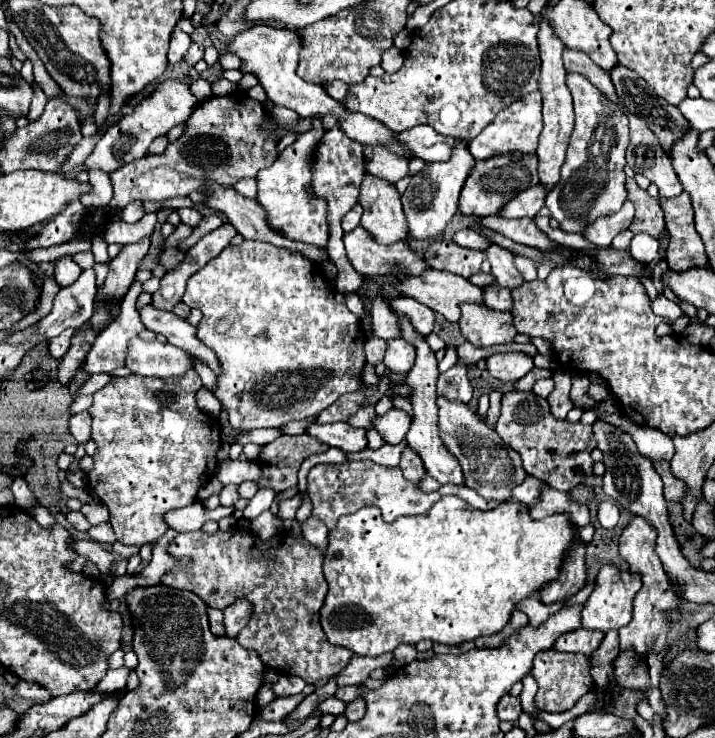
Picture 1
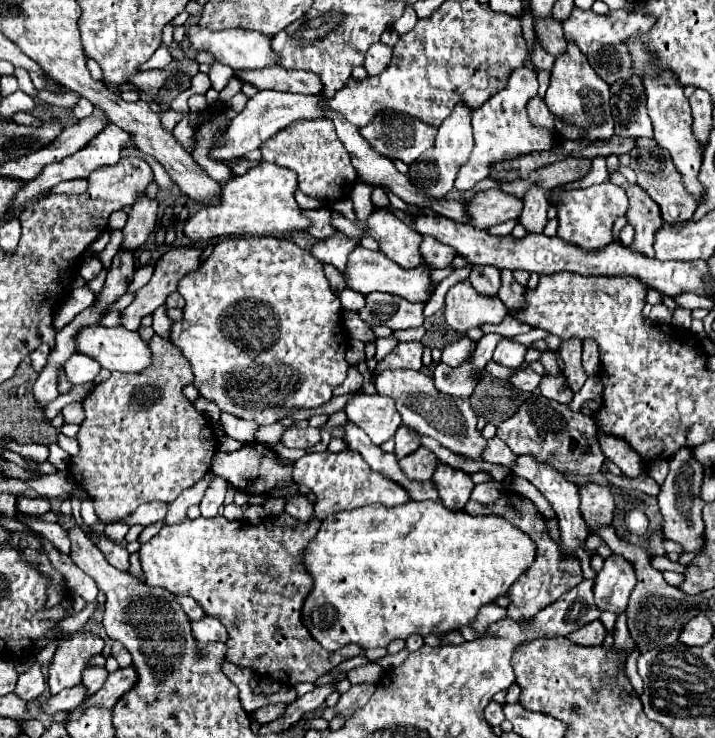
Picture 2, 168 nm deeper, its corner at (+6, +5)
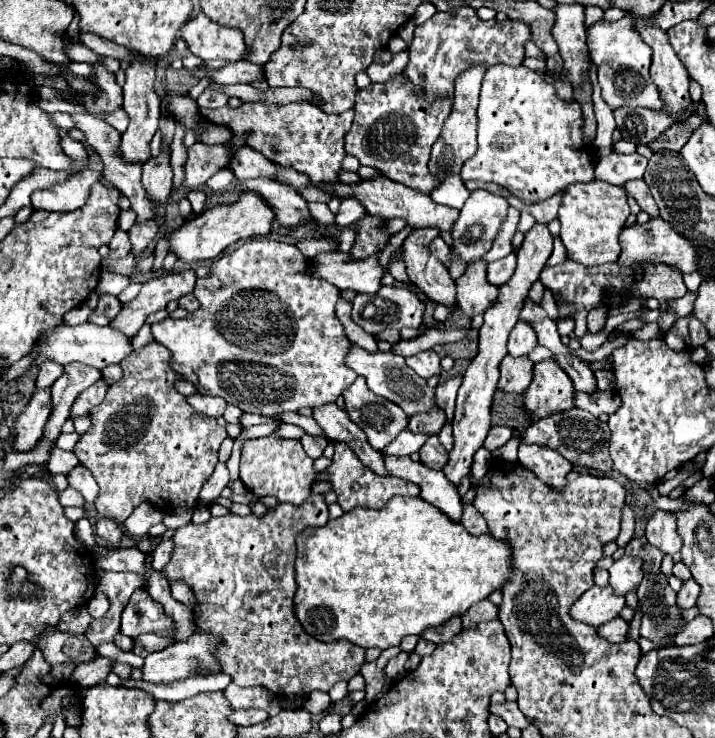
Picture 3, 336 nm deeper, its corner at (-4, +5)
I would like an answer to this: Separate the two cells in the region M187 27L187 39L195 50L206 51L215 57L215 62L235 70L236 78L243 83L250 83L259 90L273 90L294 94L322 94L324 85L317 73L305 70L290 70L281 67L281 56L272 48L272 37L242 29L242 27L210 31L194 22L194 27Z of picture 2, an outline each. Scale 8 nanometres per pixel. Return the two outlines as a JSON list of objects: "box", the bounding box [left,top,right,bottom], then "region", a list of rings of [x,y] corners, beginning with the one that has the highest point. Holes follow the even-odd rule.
[{"box":[187,22,281,71],"region":[[[194,22],[194,27],[187,27],[187,39],[195,50],[206,51],[215,57],[215,62],[224,63],[224,65],[235,71],[253,71],[262,70],[267,67],[275,67],[281,62],[281,56],[272,48],[272,37],[242,29],[242,27],[228,28],[218,31],[210,31]]]},{"box":[235,67,324,94],"region":[[[267,67],[262,70],[235,71],[236,78],[250,83],[259,90],[273,90],[294,94],[322,94],[324,85],[317,73],[305,70],[290,70],[281,67]]]}]

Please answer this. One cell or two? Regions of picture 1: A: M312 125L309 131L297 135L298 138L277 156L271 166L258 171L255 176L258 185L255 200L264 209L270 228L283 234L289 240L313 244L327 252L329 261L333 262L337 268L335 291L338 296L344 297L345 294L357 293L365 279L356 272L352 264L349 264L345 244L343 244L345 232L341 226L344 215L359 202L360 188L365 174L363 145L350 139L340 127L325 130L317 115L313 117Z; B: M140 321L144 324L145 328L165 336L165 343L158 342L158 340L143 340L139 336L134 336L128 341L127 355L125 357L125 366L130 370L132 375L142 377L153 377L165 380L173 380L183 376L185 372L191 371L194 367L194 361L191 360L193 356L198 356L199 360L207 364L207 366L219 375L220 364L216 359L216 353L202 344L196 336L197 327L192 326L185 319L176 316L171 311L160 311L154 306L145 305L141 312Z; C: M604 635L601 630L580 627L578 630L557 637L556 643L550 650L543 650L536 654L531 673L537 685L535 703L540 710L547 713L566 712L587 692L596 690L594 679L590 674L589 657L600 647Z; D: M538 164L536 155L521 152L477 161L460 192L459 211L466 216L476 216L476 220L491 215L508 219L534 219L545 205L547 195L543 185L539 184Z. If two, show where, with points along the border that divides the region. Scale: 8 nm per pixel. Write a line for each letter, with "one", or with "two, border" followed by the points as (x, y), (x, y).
A: two, border (325, 130), (311, 154), (309, 182), (311, 191), (326, 205), (328, 229), (324, 248)
B: two, border (165, 341), (167, 340), (189, 353)
C: two, border (553, 647), (560, 651), (572, 651), (589, 656)
D: two, border (538, 184), (527, 187), (514, 195), (497, 214)

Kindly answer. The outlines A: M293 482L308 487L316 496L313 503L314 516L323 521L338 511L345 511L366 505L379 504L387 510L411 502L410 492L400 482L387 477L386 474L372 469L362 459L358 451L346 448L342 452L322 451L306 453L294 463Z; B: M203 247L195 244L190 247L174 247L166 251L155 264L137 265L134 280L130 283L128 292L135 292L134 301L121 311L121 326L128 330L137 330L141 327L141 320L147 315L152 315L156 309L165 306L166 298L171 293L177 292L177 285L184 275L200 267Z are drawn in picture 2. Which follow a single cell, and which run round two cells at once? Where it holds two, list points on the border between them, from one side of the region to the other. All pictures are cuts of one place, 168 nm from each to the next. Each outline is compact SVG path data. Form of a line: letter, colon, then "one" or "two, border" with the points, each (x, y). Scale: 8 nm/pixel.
A: one
B: two, border (155, 264), (149, 281), (135, 292)

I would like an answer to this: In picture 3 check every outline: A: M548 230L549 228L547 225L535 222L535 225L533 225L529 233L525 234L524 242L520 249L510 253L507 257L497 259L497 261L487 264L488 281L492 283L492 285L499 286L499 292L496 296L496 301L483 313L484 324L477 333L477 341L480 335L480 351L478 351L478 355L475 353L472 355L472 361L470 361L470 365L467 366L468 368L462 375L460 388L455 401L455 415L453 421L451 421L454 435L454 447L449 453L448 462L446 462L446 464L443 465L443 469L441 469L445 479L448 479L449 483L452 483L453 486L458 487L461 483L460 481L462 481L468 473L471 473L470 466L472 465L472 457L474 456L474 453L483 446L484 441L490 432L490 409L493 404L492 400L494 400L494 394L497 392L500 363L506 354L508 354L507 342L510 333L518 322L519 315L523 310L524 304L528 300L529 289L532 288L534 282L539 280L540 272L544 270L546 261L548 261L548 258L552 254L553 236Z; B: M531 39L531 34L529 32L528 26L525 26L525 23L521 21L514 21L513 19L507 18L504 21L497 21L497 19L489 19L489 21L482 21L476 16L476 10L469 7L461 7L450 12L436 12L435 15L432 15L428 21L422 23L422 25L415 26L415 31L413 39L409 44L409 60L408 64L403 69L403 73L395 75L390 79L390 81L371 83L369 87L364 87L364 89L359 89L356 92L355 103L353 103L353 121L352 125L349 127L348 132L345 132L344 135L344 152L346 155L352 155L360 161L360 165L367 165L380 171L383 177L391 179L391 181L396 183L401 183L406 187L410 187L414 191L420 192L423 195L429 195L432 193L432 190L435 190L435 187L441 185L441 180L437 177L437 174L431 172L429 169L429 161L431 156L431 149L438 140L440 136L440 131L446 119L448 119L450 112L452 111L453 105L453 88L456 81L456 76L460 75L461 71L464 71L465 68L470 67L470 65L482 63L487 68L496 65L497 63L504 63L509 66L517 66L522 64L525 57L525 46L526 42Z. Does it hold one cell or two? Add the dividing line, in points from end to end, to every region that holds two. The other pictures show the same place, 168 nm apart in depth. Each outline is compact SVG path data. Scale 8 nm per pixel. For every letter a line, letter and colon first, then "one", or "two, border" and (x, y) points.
A: two, border (514, 251), (516, 258), (515, 267), (507, 280), (499, 286)
B: two, border (402, 73), (414, 83), (417, 83), (428, 99), (448, 97), (452, 100)

